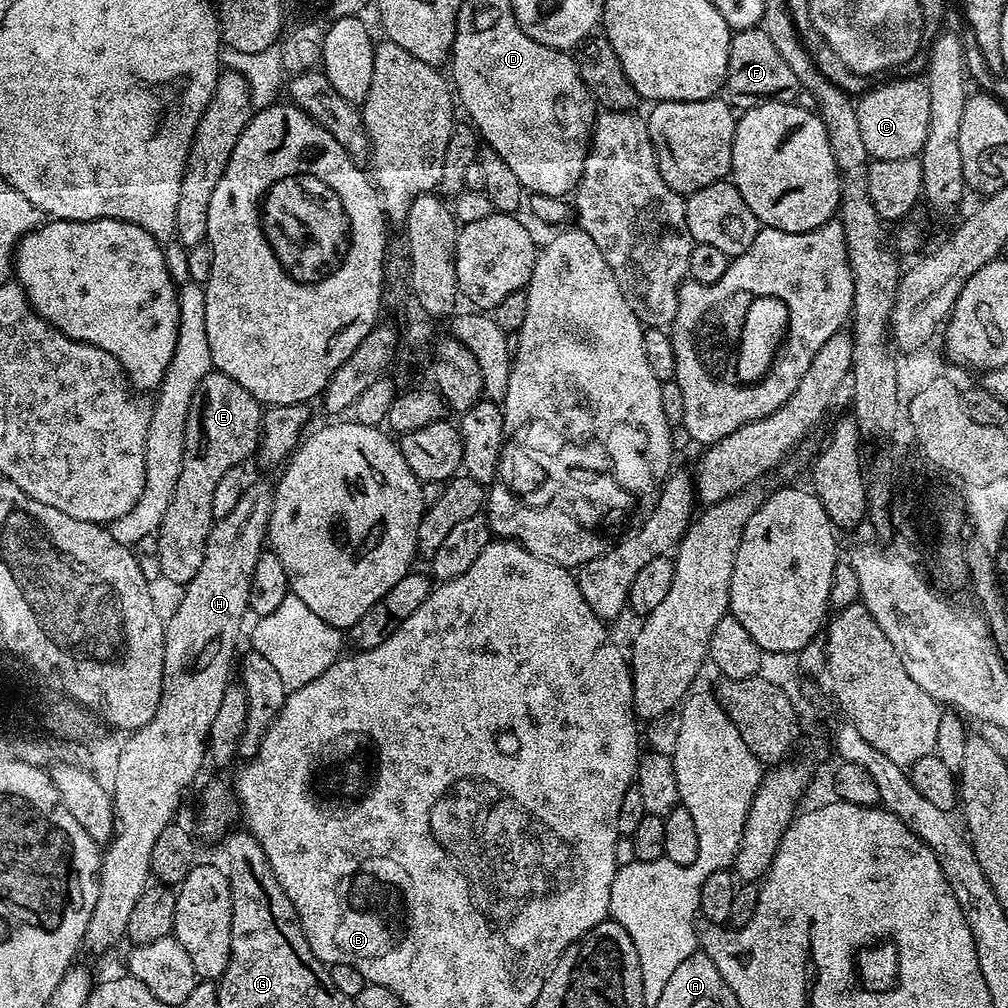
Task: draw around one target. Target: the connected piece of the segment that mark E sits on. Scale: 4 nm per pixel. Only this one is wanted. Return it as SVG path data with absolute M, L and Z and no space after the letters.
M215 370L208 372L190 402L184 431L182 470L170 506L154 534L160 555L160 575L172 584L183 586L192 581L202 566L204 547L212 529L214 488L232 467L255 457L260 447L262 405L242 390L234 378Z

